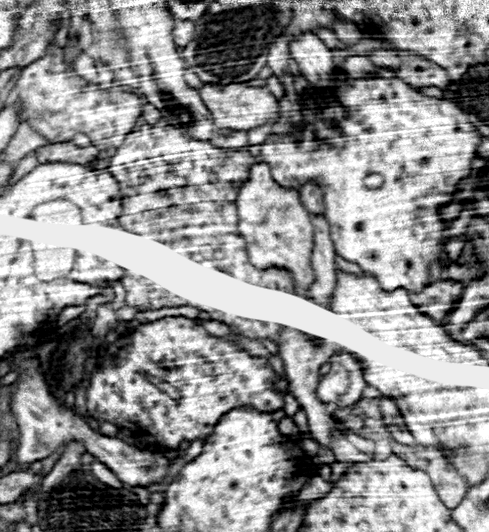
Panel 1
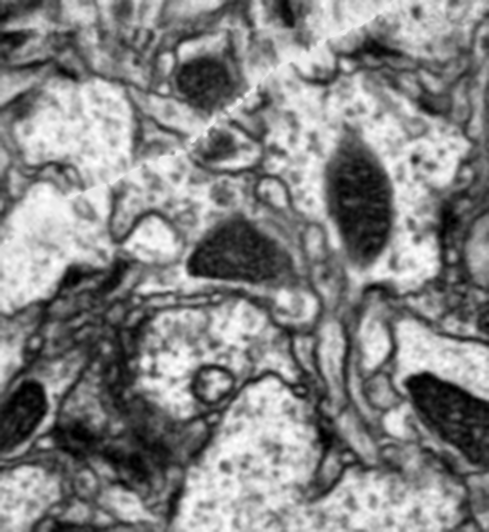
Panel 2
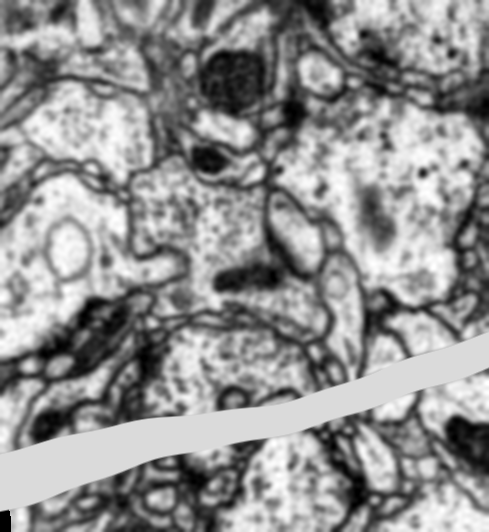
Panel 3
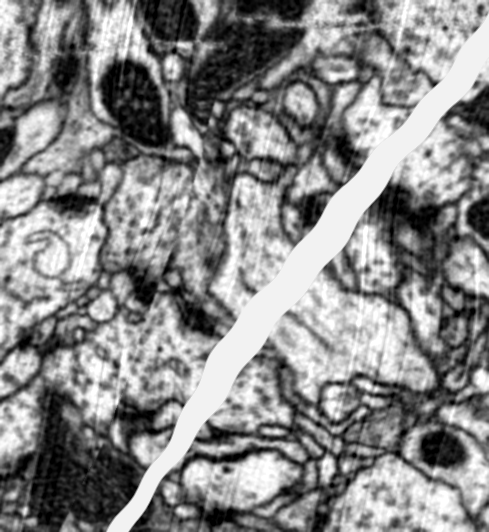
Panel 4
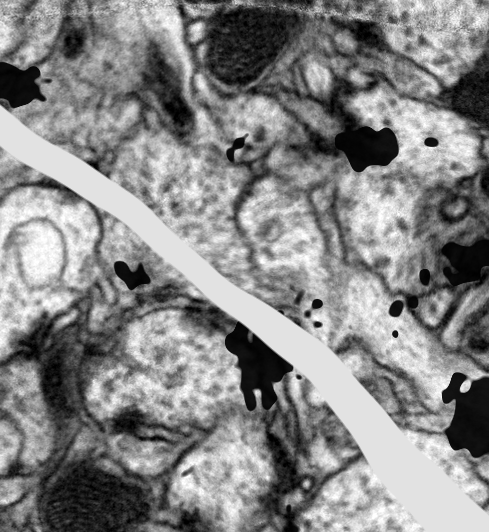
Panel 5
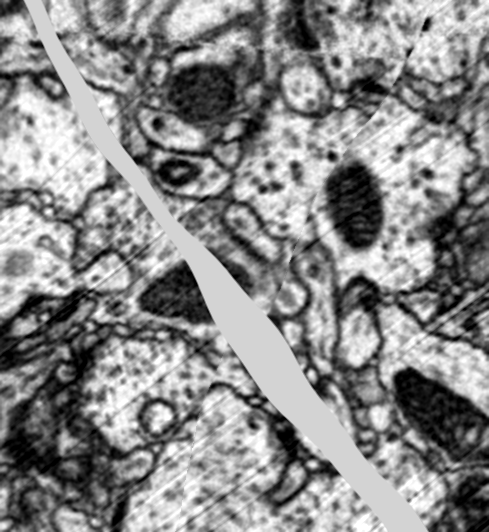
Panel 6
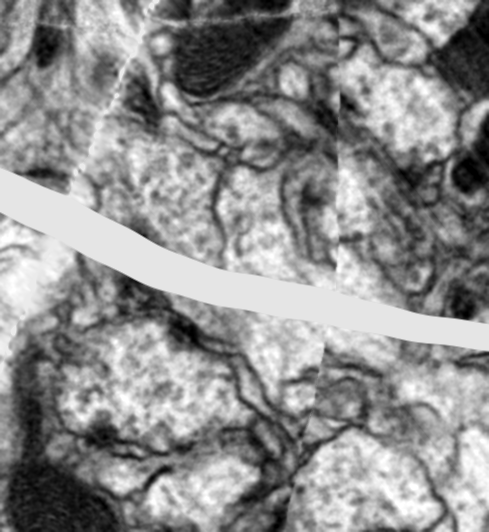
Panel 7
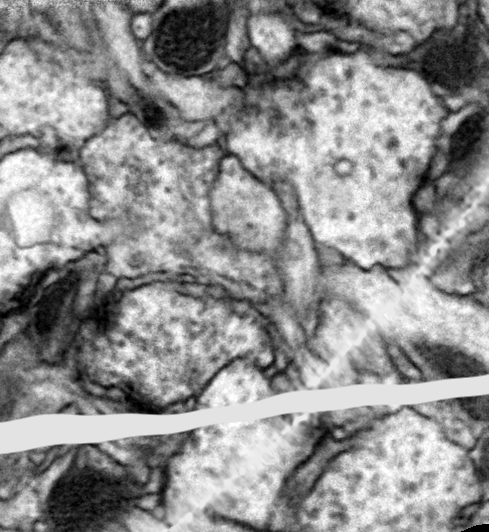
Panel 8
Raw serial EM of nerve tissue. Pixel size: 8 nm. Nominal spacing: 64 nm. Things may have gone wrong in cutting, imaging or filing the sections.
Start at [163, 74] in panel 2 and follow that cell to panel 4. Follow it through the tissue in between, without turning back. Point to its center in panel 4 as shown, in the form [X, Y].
[174, 68]

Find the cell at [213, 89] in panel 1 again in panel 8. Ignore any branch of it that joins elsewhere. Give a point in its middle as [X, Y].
[195, 98]

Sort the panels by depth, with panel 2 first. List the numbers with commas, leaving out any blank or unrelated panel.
2, 6, 3, 8, 1, 5, 7, 4

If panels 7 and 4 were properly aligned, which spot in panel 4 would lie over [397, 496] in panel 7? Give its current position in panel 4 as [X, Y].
[431, 520]

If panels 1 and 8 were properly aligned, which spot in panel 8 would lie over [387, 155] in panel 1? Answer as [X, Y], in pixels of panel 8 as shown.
[355, 139]

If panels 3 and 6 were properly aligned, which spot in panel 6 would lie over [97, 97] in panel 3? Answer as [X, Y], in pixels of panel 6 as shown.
[51, 103]

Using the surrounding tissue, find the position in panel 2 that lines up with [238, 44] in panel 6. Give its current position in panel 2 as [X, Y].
[232, 27]

